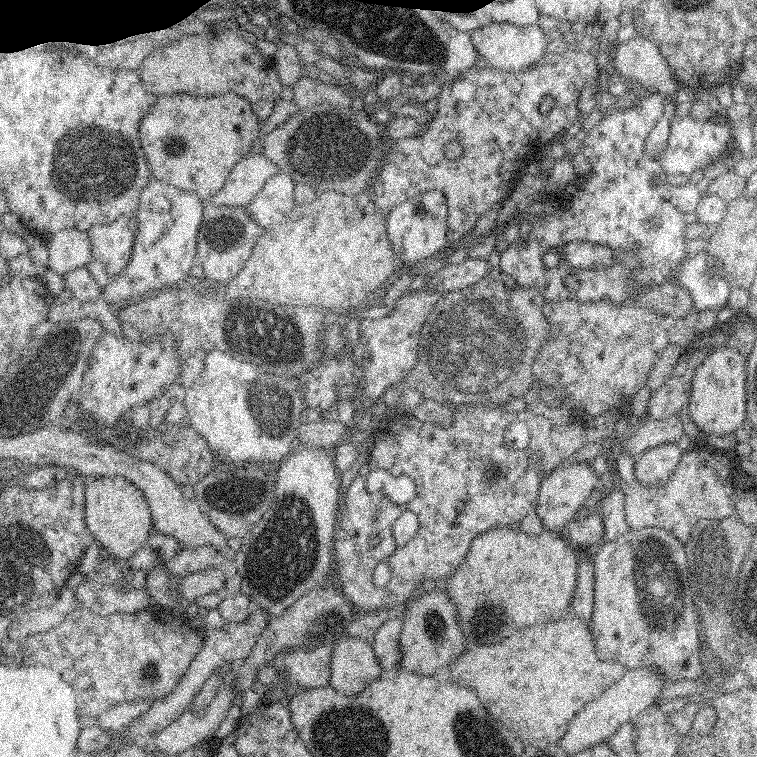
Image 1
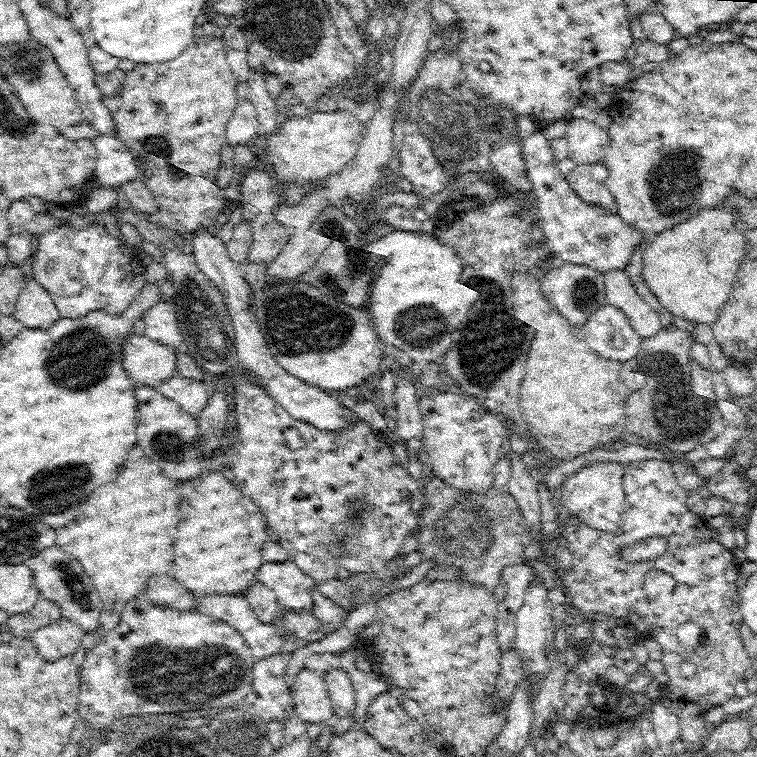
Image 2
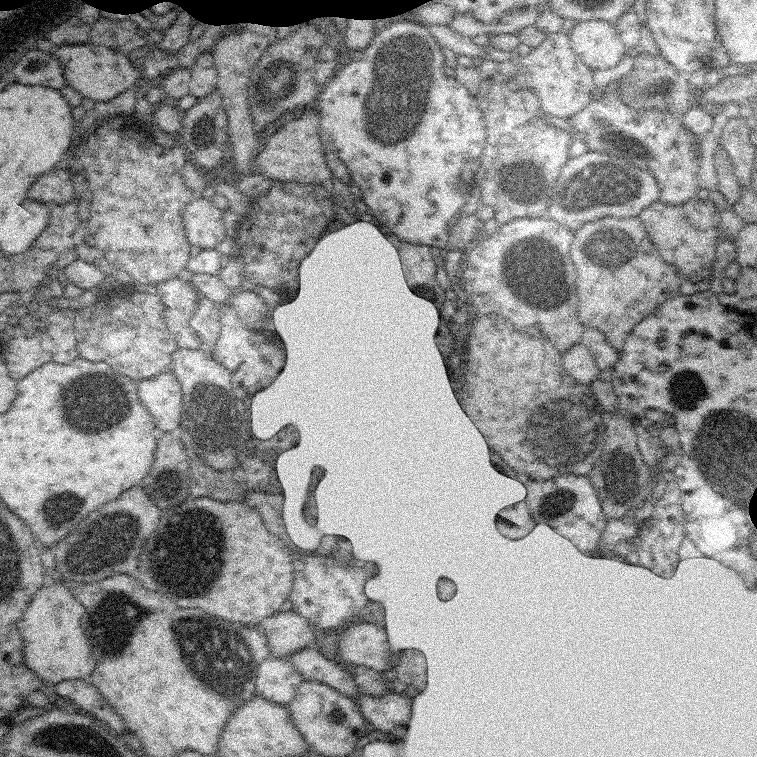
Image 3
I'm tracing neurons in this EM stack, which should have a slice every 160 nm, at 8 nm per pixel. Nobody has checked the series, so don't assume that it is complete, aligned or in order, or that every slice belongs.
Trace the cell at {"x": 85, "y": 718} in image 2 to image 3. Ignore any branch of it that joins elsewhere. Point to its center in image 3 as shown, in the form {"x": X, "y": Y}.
{"x": 258, "y": 731}

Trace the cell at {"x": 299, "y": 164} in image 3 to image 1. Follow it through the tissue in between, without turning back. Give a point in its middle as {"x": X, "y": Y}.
{"x": 119, "y": 519}

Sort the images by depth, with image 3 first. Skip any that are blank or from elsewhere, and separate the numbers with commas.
3, 1, 2

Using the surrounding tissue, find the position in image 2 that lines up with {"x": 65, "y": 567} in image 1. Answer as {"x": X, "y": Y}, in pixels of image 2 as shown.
{"x": 279, "y": 83}

